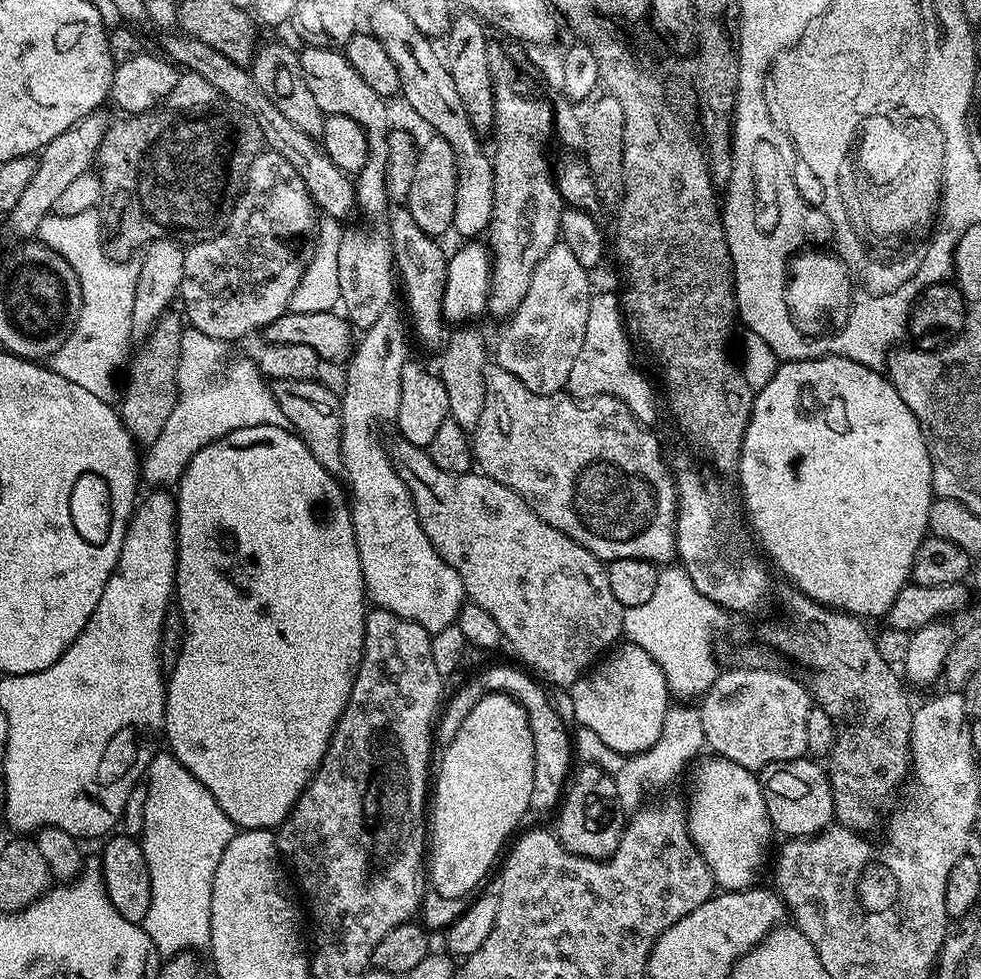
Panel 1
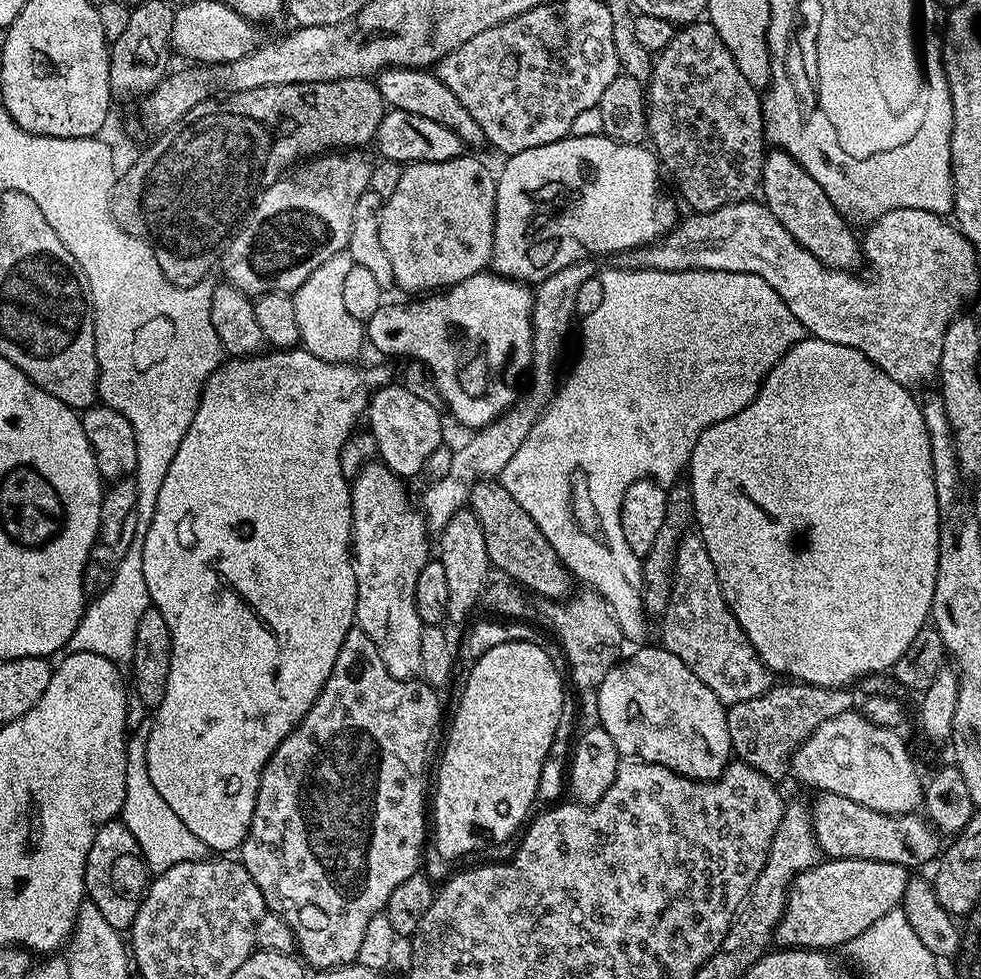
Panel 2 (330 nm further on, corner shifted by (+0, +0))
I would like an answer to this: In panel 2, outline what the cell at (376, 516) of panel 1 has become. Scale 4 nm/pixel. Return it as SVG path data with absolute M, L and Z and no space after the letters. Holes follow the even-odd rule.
M383 462L368 464L356 480L351 481L352 489L352 542L354 553L354 574L356 575L356 624L378 646L386 670L399 680L415 680L420 676L422 666L422 630L424 625L418 618L418 606L414 606L414 586L422 566L430 559L428 535L430 529L424 519L423 511L412 505L408 488L401 477L395 476Z

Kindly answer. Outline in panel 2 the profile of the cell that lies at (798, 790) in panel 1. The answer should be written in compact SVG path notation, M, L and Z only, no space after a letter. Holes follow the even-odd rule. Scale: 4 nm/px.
M820 792L816 804L811 805L812 825L816 841L821 853L834 860L877 860L878 862L894 862L903 868L915 870L923 864L937 859L942 852L941 833L931 827L929 821L920 814L906 816L887 816L878 810L870 810L866 806L858 806L858 802L850 802L850 798L842 798L833 792Z

